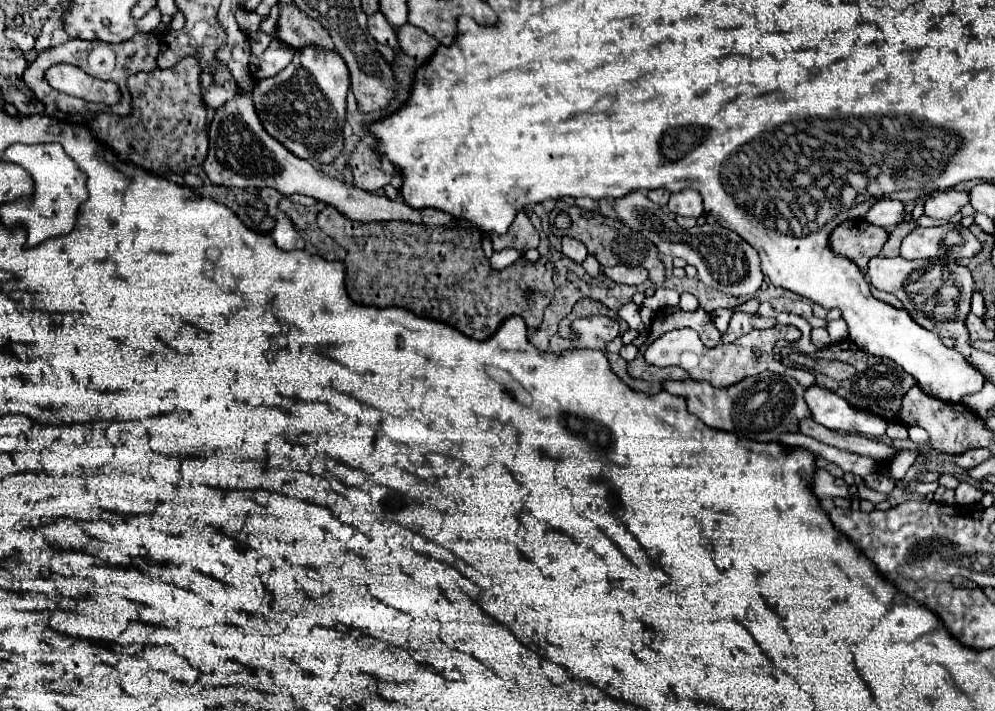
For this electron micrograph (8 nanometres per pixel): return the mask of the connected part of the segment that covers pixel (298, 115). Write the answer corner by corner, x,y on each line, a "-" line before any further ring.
307,45
297,49
291,65
277,77
255,83
255,109
267,133
301,159
331,163
343,151
341,129
345,123
345,99
349,93
349,69
337,51

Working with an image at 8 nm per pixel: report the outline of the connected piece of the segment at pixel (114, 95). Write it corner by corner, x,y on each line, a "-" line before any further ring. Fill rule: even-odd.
53,65
45,73
45,81
61,93
67,93
85,101
93,101
93,103
113,105
121,97
113,81
95,79
71,65

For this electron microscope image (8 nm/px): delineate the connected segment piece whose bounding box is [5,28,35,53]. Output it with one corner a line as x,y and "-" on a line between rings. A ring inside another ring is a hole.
6,28
5,36
14,41
23,53
26,53
34,48
35,38
29,33

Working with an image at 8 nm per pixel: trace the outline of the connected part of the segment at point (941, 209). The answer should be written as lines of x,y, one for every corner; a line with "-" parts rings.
939,191
935,195
931,195
925,201
925,215
933,217
933,219
947,219
955,213
961,211
961,207
969,205
969,193
967,191

